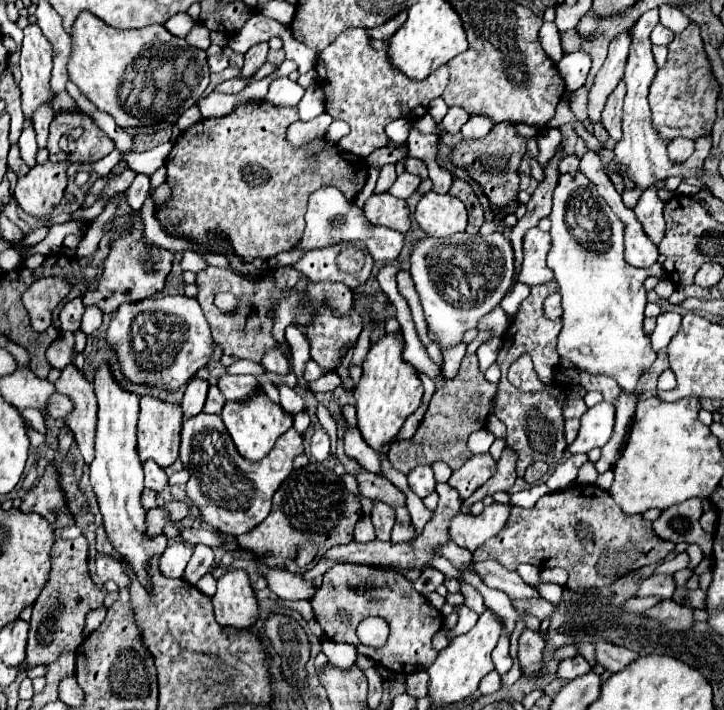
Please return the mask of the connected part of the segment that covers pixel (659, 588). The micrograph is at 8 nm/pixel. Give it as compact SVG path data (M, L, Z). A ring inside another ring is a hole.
M653 574L653 577L645 579L638 591L637 597L659 596L662 599L670 599L676 588L676 583L672 575Z

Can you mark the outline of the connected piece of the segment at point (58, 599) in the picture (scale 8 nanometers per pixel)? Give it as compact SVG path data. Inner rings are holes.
M81 535L77 539L57 539L51 549L51 577L45 589L41 591L37 603L33 605L33 615L29 621L29 641L27 641L27 663L49 665L51 659L57 659L61 651L75 651L83 641L85 615L91 609L103 605L103 591L91 581L89 569L89 543Z

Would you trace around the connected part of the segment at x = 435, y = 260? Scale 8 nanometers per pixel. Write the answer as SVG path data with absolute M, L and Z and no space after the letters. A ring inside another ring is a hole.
M457 233L449 239L423 237L411 253L411 277L419 293L425 319L439 337L441 351L461 343L467 329L487 315L509 293L513 283L513 249L505 233L491 235Z

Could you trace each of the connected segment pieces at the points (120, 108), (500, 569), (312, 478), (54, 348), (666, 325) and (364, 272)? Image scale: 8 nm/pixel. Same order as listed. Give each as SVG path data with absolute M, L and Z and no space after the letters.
M83 11L73 25L73 55L69 59L69 79L79 91L101 111L109 113L123 129L153 127L159 123L175 123L189 107L197 105L209 85L207 53L187 45L185 39L173 37L163 25L149 25L143 29L113 29L89 11Z
M473 561L473 571L481 577L481 581L491 587L507 593L511 599L529 599L539 597L539 593L523 583L523 579L517 575L517 571L509 571L497 561Z
M335 459L323 463L307 463L305 467L295 469L277 489L269 517L263 523L259 523L253 531L237 535L233 541L241 549L255 553L259 559L265 559L267 565L283 567L296 574L306 571L293 563L293 551L297 543L313 541L319 545L320 551L317 559L306 567L307 570L312 569L323 555L323 551L353 541L353 527L363 515L361 499L345 489L341 475L343 467Z
M59 333L59 337L49 345L47 349L47 361L51 367L65 367L67 363L71 363L71 355L73 355L73 345L75 345L75 339L73 339L73 333Z
M663 311L657 317L657 327L651 335L651 345L655 351L663 349L665 343L669 343L669 339L675 335L677 331L677 323L681 323L681 315L679 311Z
M337 243L333 247L325 247L325 249L317 249L317 251L309 251L305 253L293 267L307 275L309 281L317 283L317 281L339 281L339 283L345 283L347 287L355 287L355 285L361 285L369 279L371 275L371 269L373 269L373 257L367 253L367 259L365 259L365 267L359 271L359 273L343 273L337 269L337 263L335 263L335 257L337 253L341 251L343 243Z

